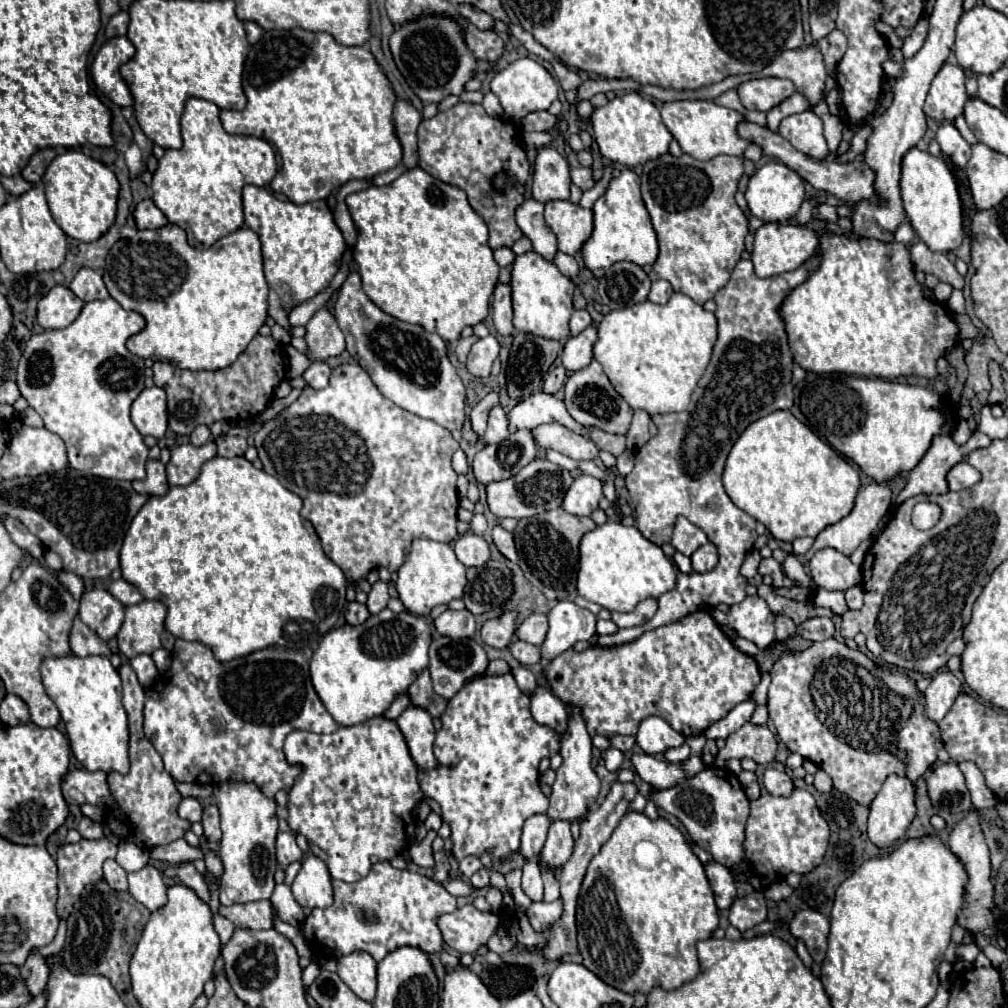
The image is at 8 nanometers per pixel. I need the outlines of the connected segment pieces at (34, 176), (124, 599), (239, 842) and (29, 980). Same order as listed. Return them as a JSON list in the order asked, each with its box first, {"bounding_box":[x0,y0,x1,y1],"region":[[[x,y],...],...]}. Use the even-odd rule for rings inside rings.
[{"bounding_box":[23,148,57,184],"region":[[[45,148],[45,150],[39,150],[31,156],[29,164],[23,168],[23,178],[31,184],[37,184],[45,172],[45,168],[51,164],[51,160],[57,156],[57,150],[55,148]]]},{"bounding_box":[109,578,143,606],"region":[[[121,578],[121,580],[115,580],[115,582],[109,586],[109,594],[115,596],[123,606],[133,606],[133,604],[139,604],[139,602],[143,600],[141,592],[139,592],[133,584],[125,582],[123,578]]]},{"bounding_box":[213,782,277,906],"region":[[[223,782],[215,786],[213,798],[221,812],[221,842],[219,856],[223,860],[221,874],[221,894],[219,900],[223,906],[251,900],[269,900],[275,888],[275,836],[277,836],[277,804],[263,796],[255,784]]]},{"bounding_box":[21,954,49,996],"region":[[[31,954],[27,962],[21,966],[21,978],[27,984],[27,990],[31,996],[39,996],[49,980],[49,968],[45,964],[43,956]]]}]

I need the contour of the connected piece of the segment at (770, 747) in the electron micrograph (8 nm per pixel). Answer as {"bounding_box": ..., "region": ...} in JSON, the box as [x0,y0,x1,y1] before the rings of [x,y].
{"bounding_box":[713,724,777,768],"region":[[[743,724],[739,730],[727,736],[727,744],[713,758],[713,766],[723,768],[731,758],[753,758],[757,764],[771,764],[777,754],[777,740],[767,726]]]}

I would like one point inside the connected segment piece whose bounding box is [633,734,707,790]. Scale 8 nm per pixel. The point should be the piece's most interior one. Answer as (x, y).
(661, 775)

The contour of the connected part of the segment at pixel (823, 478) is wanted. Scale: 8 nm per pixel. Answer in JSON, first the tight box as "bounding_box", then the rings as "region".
{"bounding_box":[723,410,861,542],"region":[[[775,410],[747,426],[731,448],[725,472],[723,488],[727,496],[743,512],[761,522],[777,540],[793,542],[801,536],[817,536],[827,526],[839,522],[853,510],[855,494],[861,486],[859,472],[853,464],[841,458],[831,446],[821,442],[805,424],[801,424],[789,410]]]}

